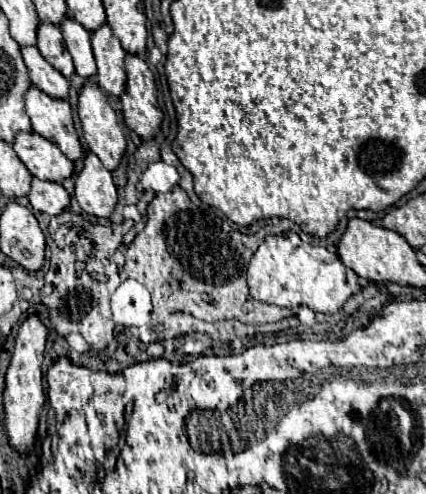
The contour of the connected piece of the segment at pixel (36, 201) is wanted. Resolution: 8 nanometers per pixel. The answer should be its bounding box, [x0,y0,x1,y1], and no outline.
[27,177,69,215]

